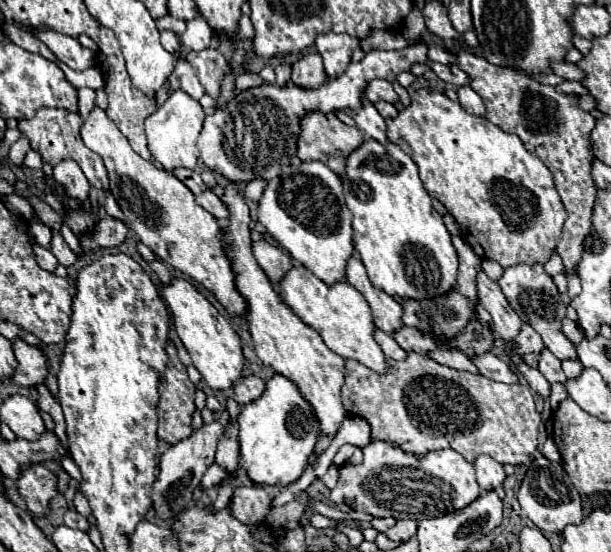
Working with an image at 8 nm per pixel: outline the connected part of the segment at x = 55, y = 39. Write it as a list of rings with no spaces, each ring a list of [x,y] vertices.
[[[31,29],[31,33],[41,39],[57,55],[57,59],[69,65],[71,69],[83,71],[95,65],[95,53],[91,49],[85,49],[75,37],[61,35],[51,29]]]

